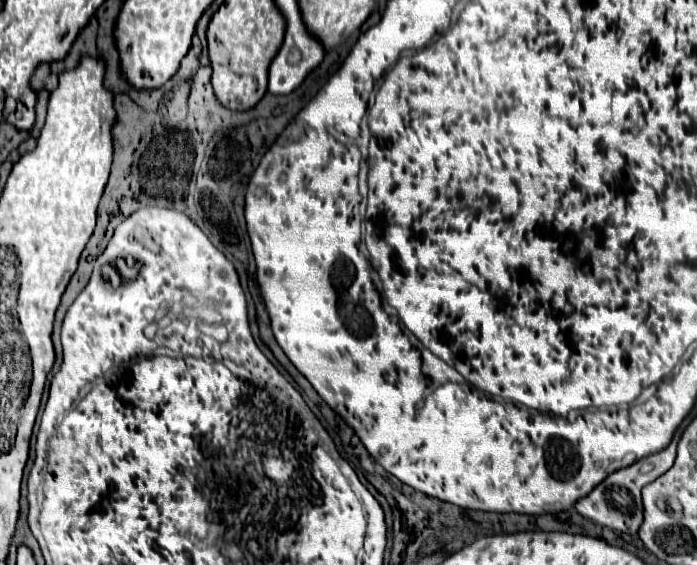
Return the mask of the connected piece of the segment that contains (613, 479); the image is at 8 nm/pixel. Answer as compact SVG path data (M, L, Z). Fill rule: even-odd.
M677 439L667 449L659 451L655 455L649 455L647 459L641 459L641 461L637 461L637 463L625 467L625 469L619 469L619 471L607 475L587 497L583 497L581 501L575 503L575 509L583 517L587 517L587 519L591 519L591 521L595 521L595 523L599 523L603 527L609 527L609 529L615 529L615 531L623 531L623 533L635 535L639 531L641 523L643 523L641 489L647 483L655 481L659 475L663 475L665 471L671 469L671 465L675 461L675 447L677 447ZM647 463L651 465L651 469L649 471L643 471L643 465L647 465Z

